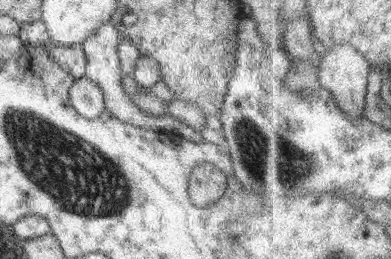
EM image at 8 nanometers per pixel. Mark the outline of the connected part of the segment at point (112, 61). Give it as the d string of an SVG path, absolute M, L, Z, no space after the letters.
M110 22L101 25L99 29L95 30L95 33L85 39L83 50L86 56L86 78L89 78L101 88L104 94L106 110L111 112L121 122L154 131L163 130L163 124L165 124L165 130L167 130L167 122L163 122L160 116L157 118L148 116L141 108L137 108L131 96L126 94L123 89L121 83L122 71L120 70L120 58L118 55L118 44L122 39L119 30Z

